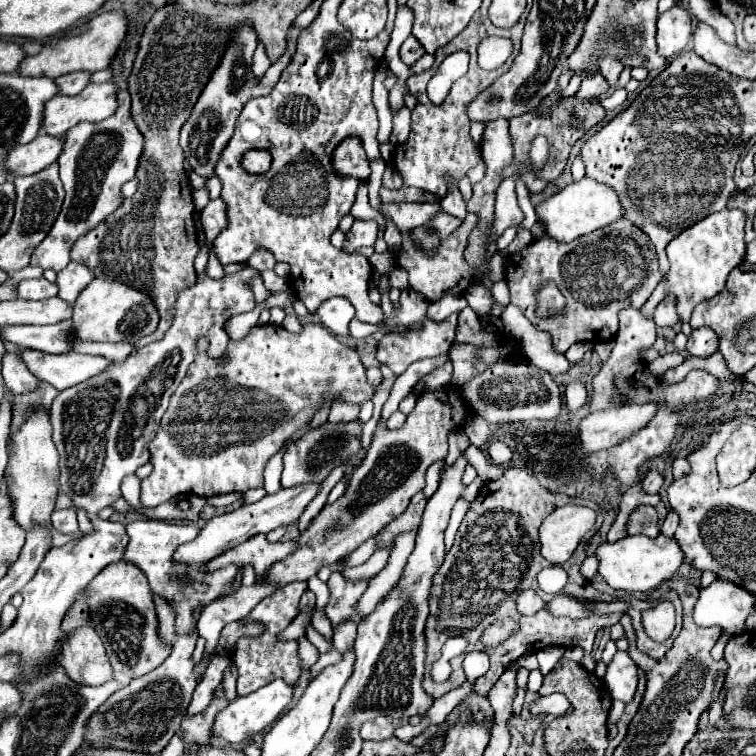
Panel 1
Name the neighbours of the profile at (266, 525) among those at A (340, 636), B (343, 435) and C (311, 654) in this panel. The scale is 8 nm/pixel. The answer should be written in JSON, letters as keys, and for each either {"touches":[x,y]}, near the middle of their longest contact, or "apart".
{"A":"apart","B":{"touches":[302,483]},"C":"apart"}

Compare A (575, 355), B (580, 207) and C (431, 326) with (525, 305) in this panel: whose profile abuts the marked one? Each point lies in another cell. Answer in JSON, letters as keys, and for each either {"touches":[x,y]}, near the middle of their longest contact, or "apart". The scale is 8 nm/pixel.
{"A":{"touches":[579,342]},"B":{"touches":[583,234]},"C":"apart"}

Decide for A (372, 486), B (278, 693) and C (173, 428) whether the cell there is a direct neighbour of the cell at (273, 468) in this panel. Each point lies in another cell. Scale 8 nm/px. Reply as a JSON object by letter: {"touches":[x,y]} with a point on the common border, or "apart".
{"A":"apart","B":"apart","C":{"touches":[267,462]}}

